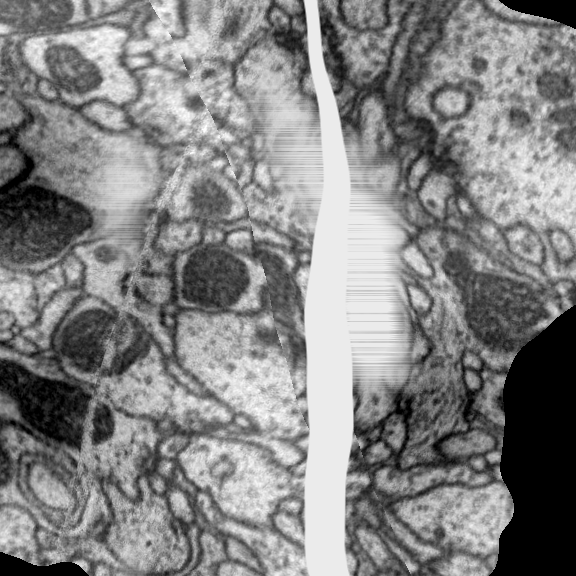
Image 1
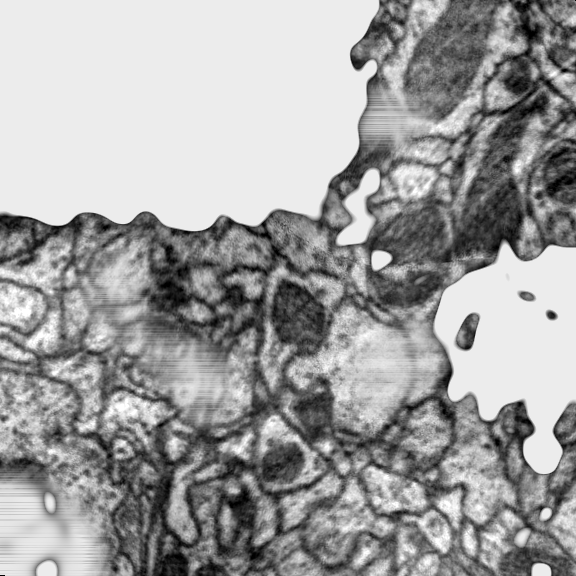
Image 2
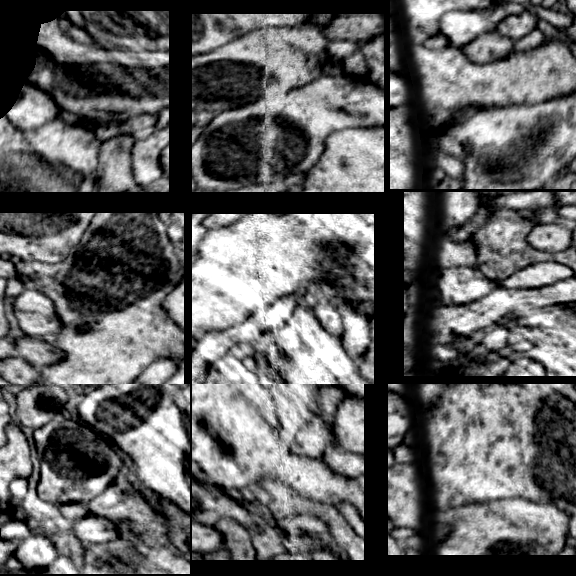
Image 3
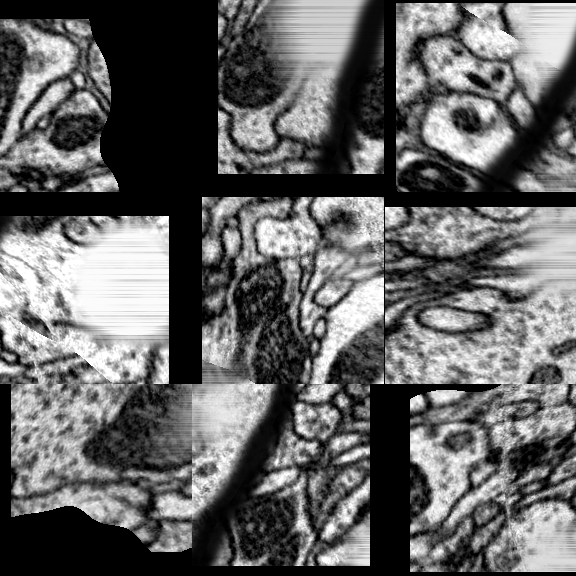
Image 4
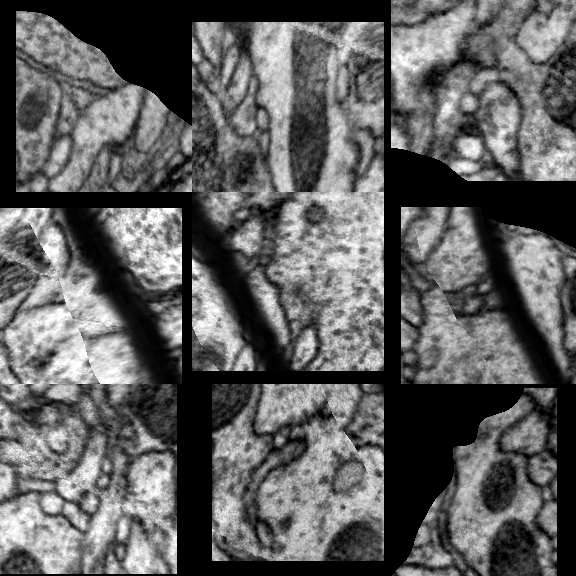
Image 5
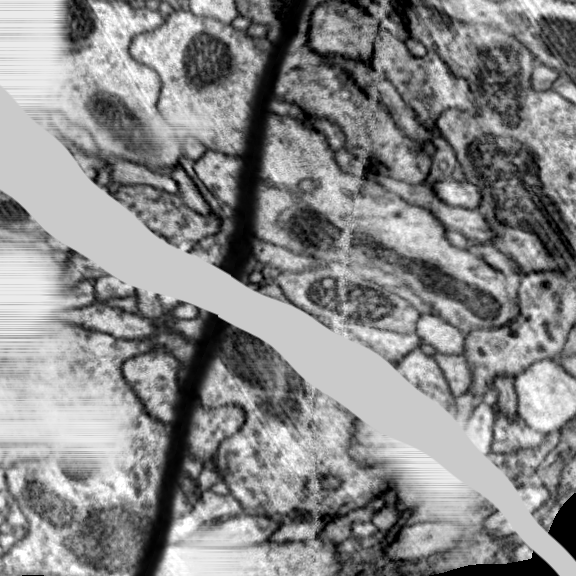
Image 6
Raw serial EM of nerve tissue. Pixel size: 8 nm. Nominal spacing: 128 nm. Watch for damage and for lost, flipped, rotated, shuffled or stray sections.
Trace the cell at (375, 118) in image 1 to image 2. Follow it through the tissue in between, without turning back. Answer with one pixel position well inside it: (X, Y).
(143, 416)

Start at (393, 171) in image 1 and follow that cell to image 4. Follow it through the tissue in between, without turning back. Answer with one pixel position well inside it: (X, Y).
(6, 60)

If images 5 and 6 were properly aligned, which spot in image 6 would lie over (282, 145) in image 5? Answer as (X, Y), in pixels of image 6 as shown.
(456, 261)

